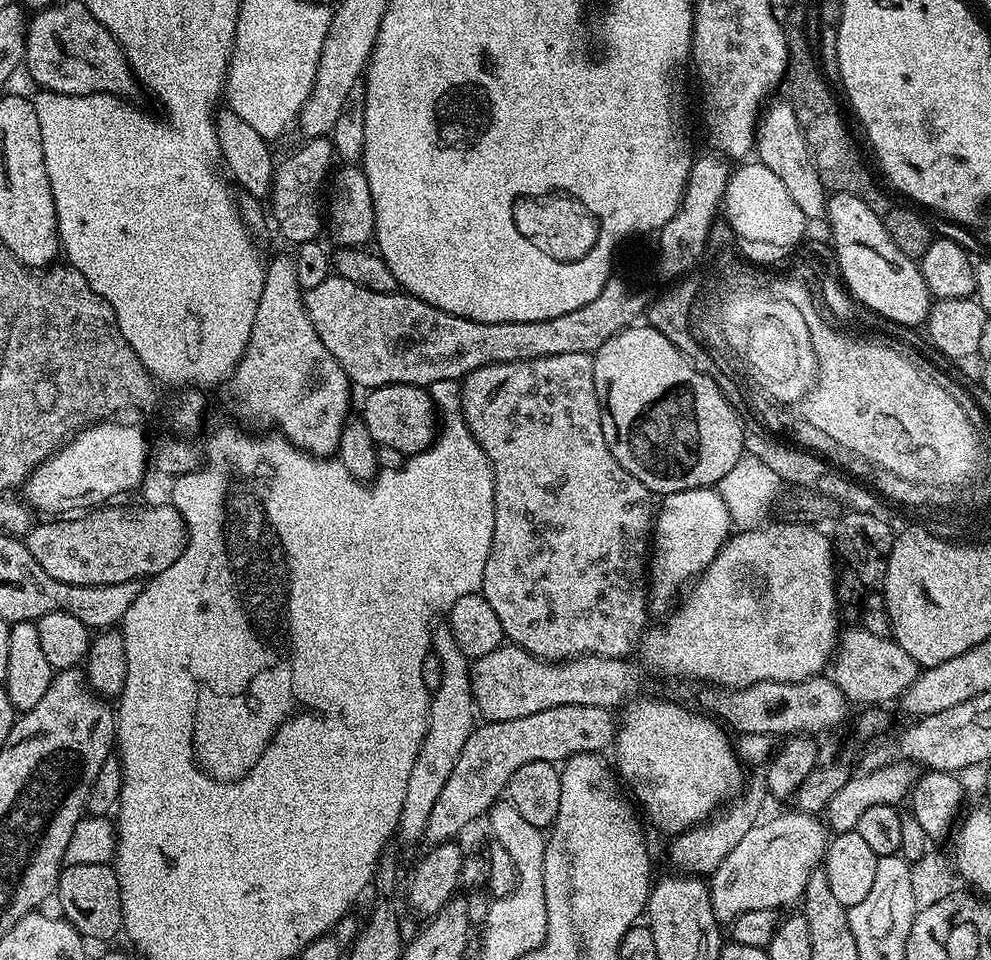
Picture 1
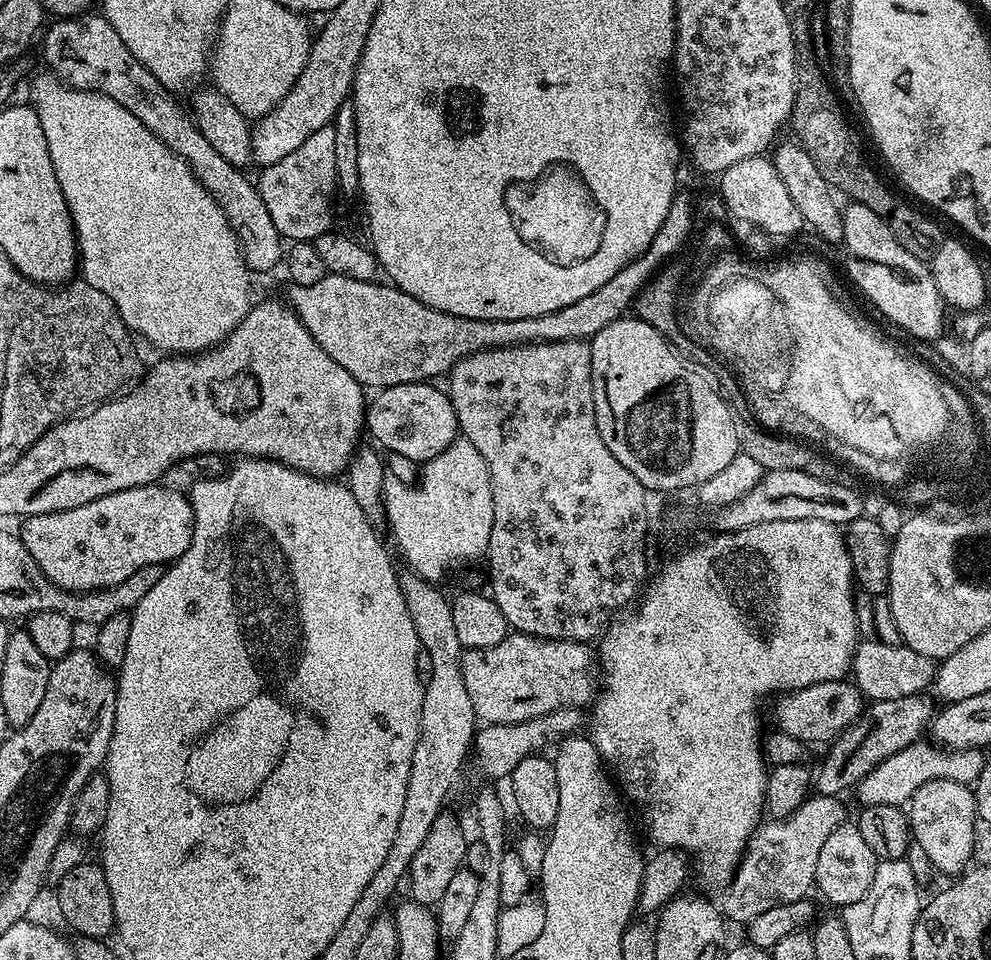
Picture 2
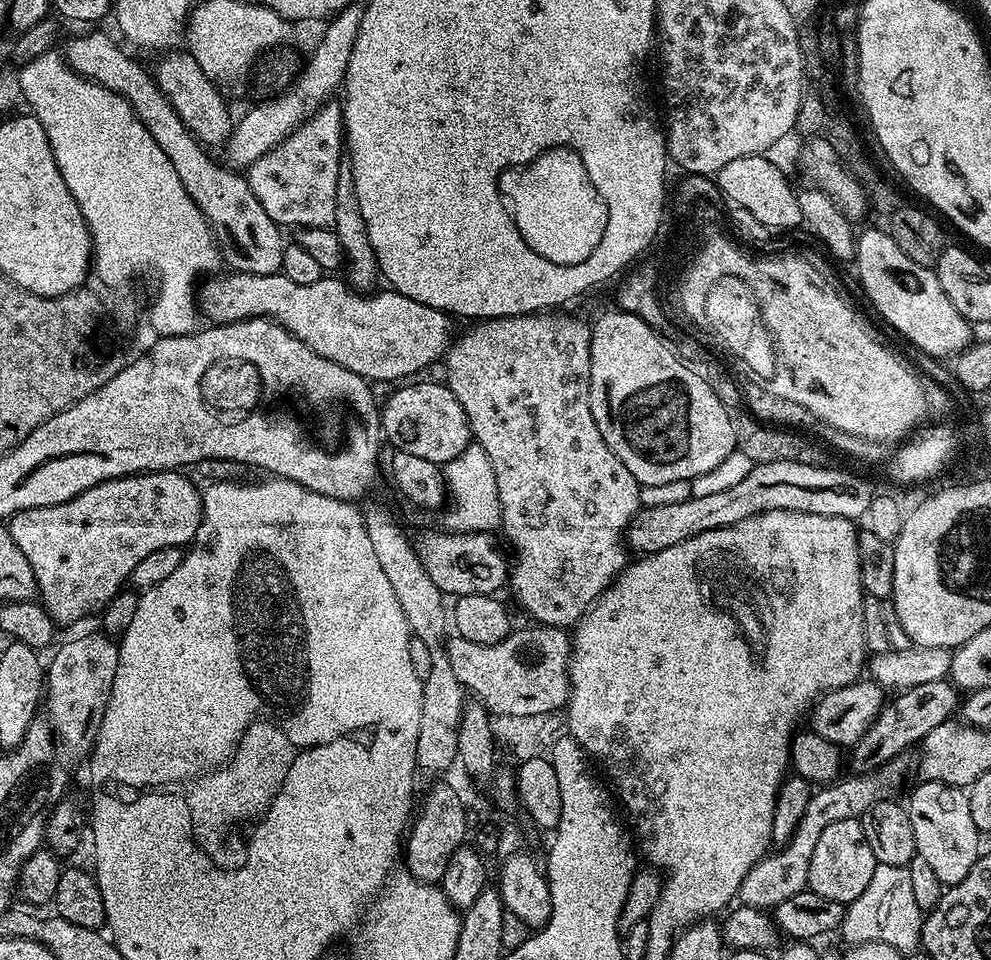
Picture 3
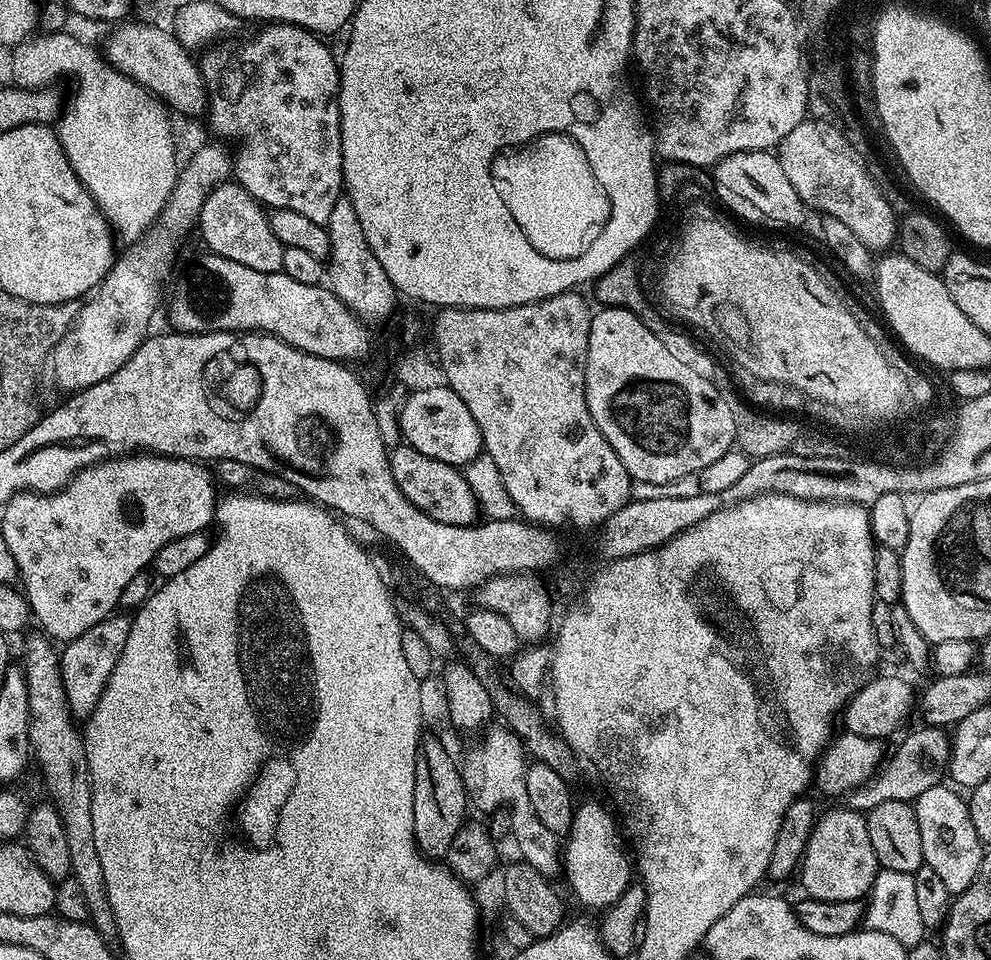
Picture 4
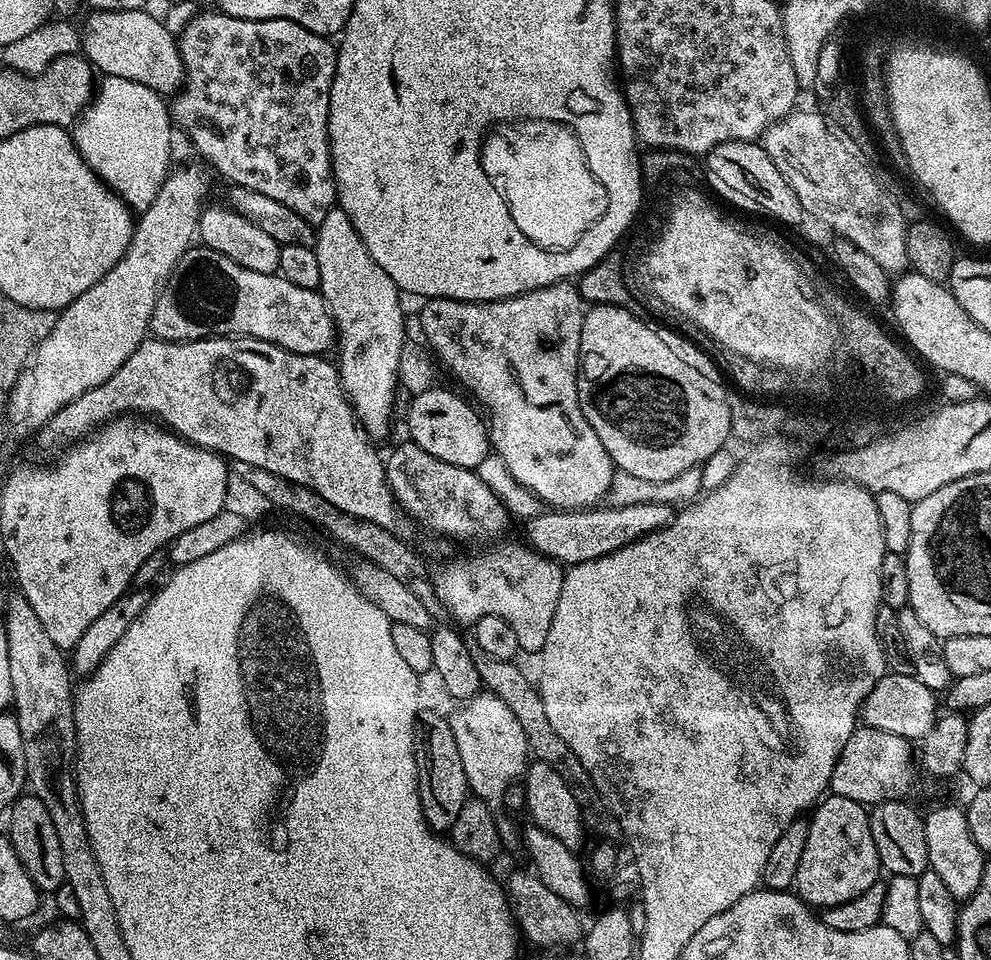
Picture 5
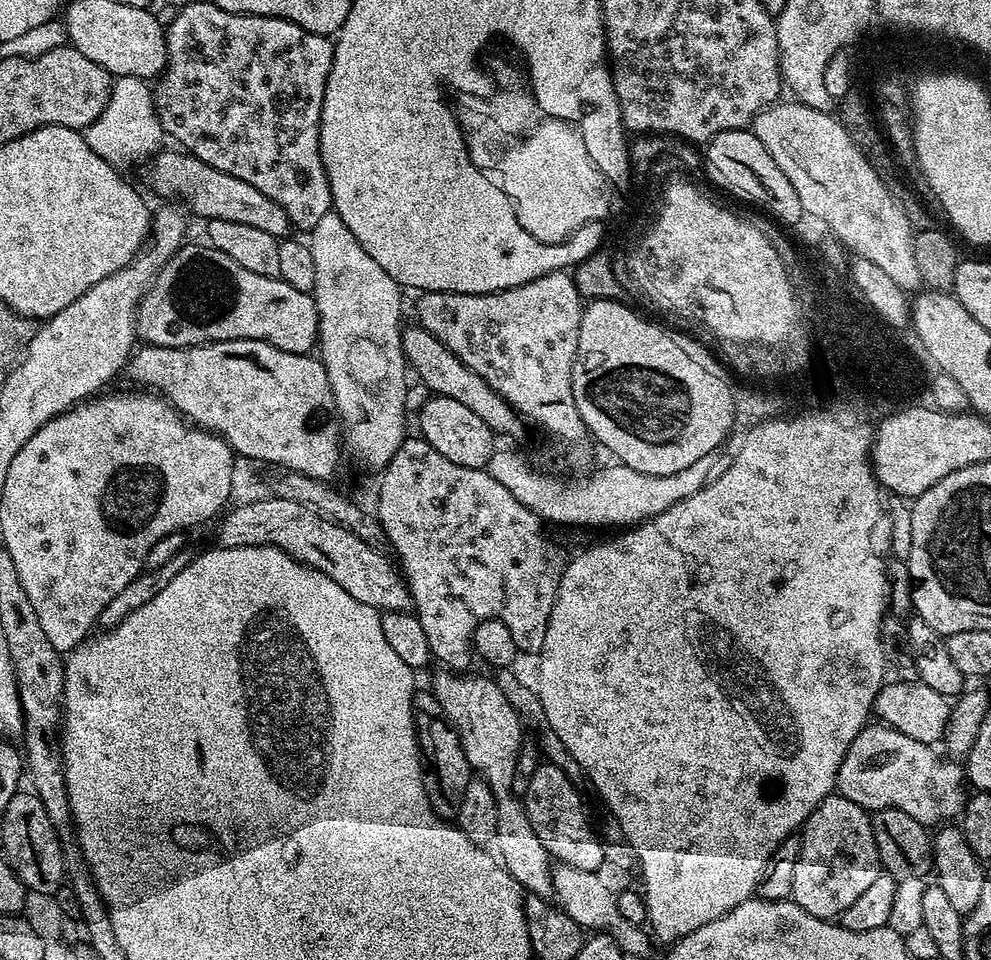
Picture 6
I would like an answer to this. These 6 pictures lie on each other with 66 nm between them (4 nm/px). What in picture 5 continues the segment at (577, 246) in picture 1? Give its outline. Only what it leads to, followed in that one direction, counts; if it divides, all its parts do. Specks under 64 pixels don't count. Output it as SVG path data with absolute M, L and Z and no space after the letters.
M525 119L523 122L505 123L503 126L489 131L483 137L480 145L480 161L490 178L490 182L498 190L498 194L508 201L510 218L514 218L514 226L518 226L518 230L522 230L522 234L526 238L530 238L530 242L534 242L538 247L547 250L547 252L561 252L567 248L573 248L575 244L581 243L582 237L590 230L590 226L598 223L608 209L609 189L607 187L604 188L605 181L593 175L589 157L584 155L584 148L581 147L580 140L577 139L572 129L564 124L556 124L552 120L529 119Z

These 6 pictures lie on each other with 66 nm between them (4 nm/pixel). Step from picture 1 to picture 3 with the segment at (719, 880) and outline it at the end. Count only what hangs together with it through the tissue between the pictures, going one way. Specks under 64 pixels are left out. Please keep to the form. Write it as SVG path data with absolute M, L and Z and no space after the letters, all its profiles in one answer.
M897 758L886 762L881 768L872 772L850 774L849 777L837 779L831 784L817 787L810 798L810 806L806 806L806 814L802 814L802 822L798 822L798 830L790 838L790 842L775 850L769 851L742 878L742 886L738 900L743 907L761 910L775 910L786 898L794 898L794 894L805 891L810 874L810 858L814 858L814 846L818 846L818 837L826 826L843 820L859 820L874 806L874 802L891 800L896 791L904 784L908 776L907 759Z

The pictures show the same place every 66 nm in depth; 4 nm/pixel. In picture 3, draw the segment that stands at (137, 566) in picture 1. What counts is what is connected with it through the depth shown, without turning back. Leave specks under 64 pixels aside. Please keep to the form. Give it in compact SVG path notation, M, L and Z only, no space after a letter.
M180 470L174 472L142 472L139 476L123 476L117 480L107 480L75 496L70 502L49 508L22 510L7 521L8 533L12 535L14 542L18 542L18 550L22 550L22 554L26 554L26 562L30 562L30 566L34 570L39 603L44 605L44 609L51 614L57 625L76 624L83 616L88 616L91 612L96 611L96 613L99 613L107 608L109 602L129 583L134 566L138 566L138 562L142 562L142 558L154 554L154 550L188 546L195 541L196 533L200 530L200 521L204 519L204 501L201 489L199 487L196 489L184 475L185 473Z

